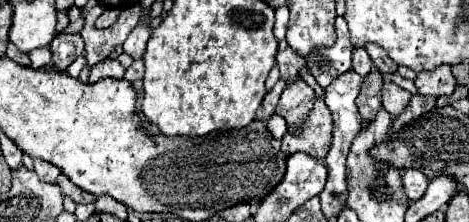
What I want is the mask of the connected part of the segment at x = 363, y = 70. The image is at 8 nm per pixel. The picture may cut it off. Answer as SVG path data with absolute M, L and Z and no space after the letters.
M356 47L354 49L354 59L352 59L352 69L360 75L360 77L366 77L372 69L374 69L374 65L372 65L372 59L370 59L370 55L366 53L366 49L364 47Z

